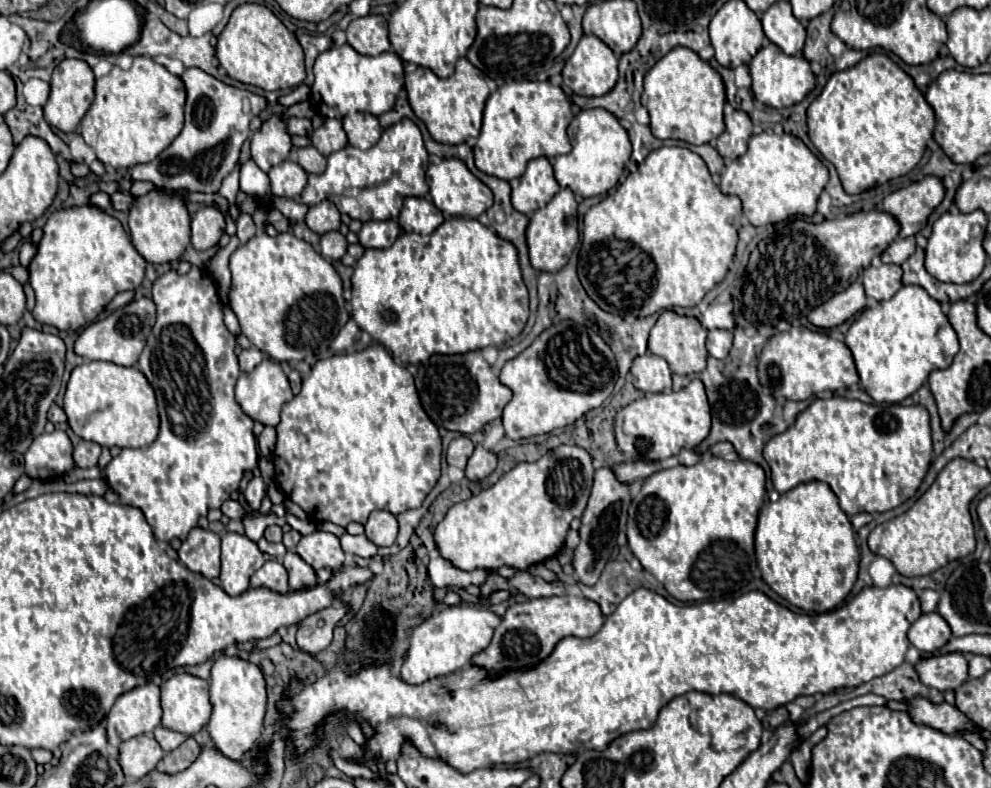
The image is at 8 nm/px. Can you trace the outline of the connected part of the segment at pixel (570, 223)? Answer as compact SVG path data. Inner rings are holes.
M560 189L544 209L538 209L530 217L530 223L526 229L526 241L528 241L528 249L530 249L530 263L534 269L556 273L568 263L574 247L578 245L576 199L570 189Z

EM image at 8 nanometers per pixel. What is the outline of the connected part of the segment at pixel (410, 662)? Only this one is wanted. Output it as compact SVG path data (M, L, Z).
M456 605L440 611L438 615L426 619L412 631L408 651L400 667L400 679L408 685L422 685L430 679L452 675L454 671L468 667L472 655L488 647L494 627L498 623L500 617L488 609Z

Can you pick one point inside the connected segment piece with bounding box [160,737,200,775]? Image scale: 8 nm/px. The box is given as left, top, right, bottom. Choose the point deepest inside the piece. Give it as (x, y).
(179, 759)

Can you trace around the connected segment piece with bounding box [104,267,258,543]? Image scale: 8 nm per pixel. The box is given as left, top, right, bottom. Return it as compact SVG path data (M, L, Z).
M192 267L186 275L172 269L154 281L152 301L156 305L156 323L140 355L138 369L156 391L160 435L148 447L122 449L122 453L104 469L104 479L108 487L120 495L122 503L144 513L158 541L170 543L174 537L184 541L200 517L208 515L210 509L220 509L220 505L238 491L244 471L256 467L258 451L252 433L252 419L244 415L234 399L234 385L240 375L238 357L234 353L236 337L228 333L224 325L222 305L210 275L200 267Z

